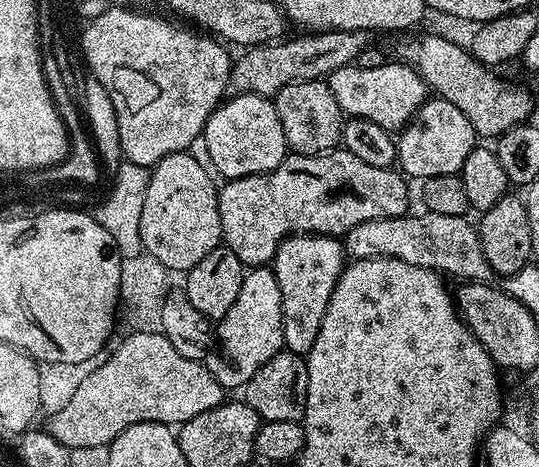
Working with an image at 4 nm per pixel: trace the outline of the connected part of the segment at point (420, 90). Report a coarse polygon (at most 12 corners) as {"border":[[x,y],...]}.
{"border":[[355,64],[326,79],[348,118],[399,132],[430,91],[412,66]]}

